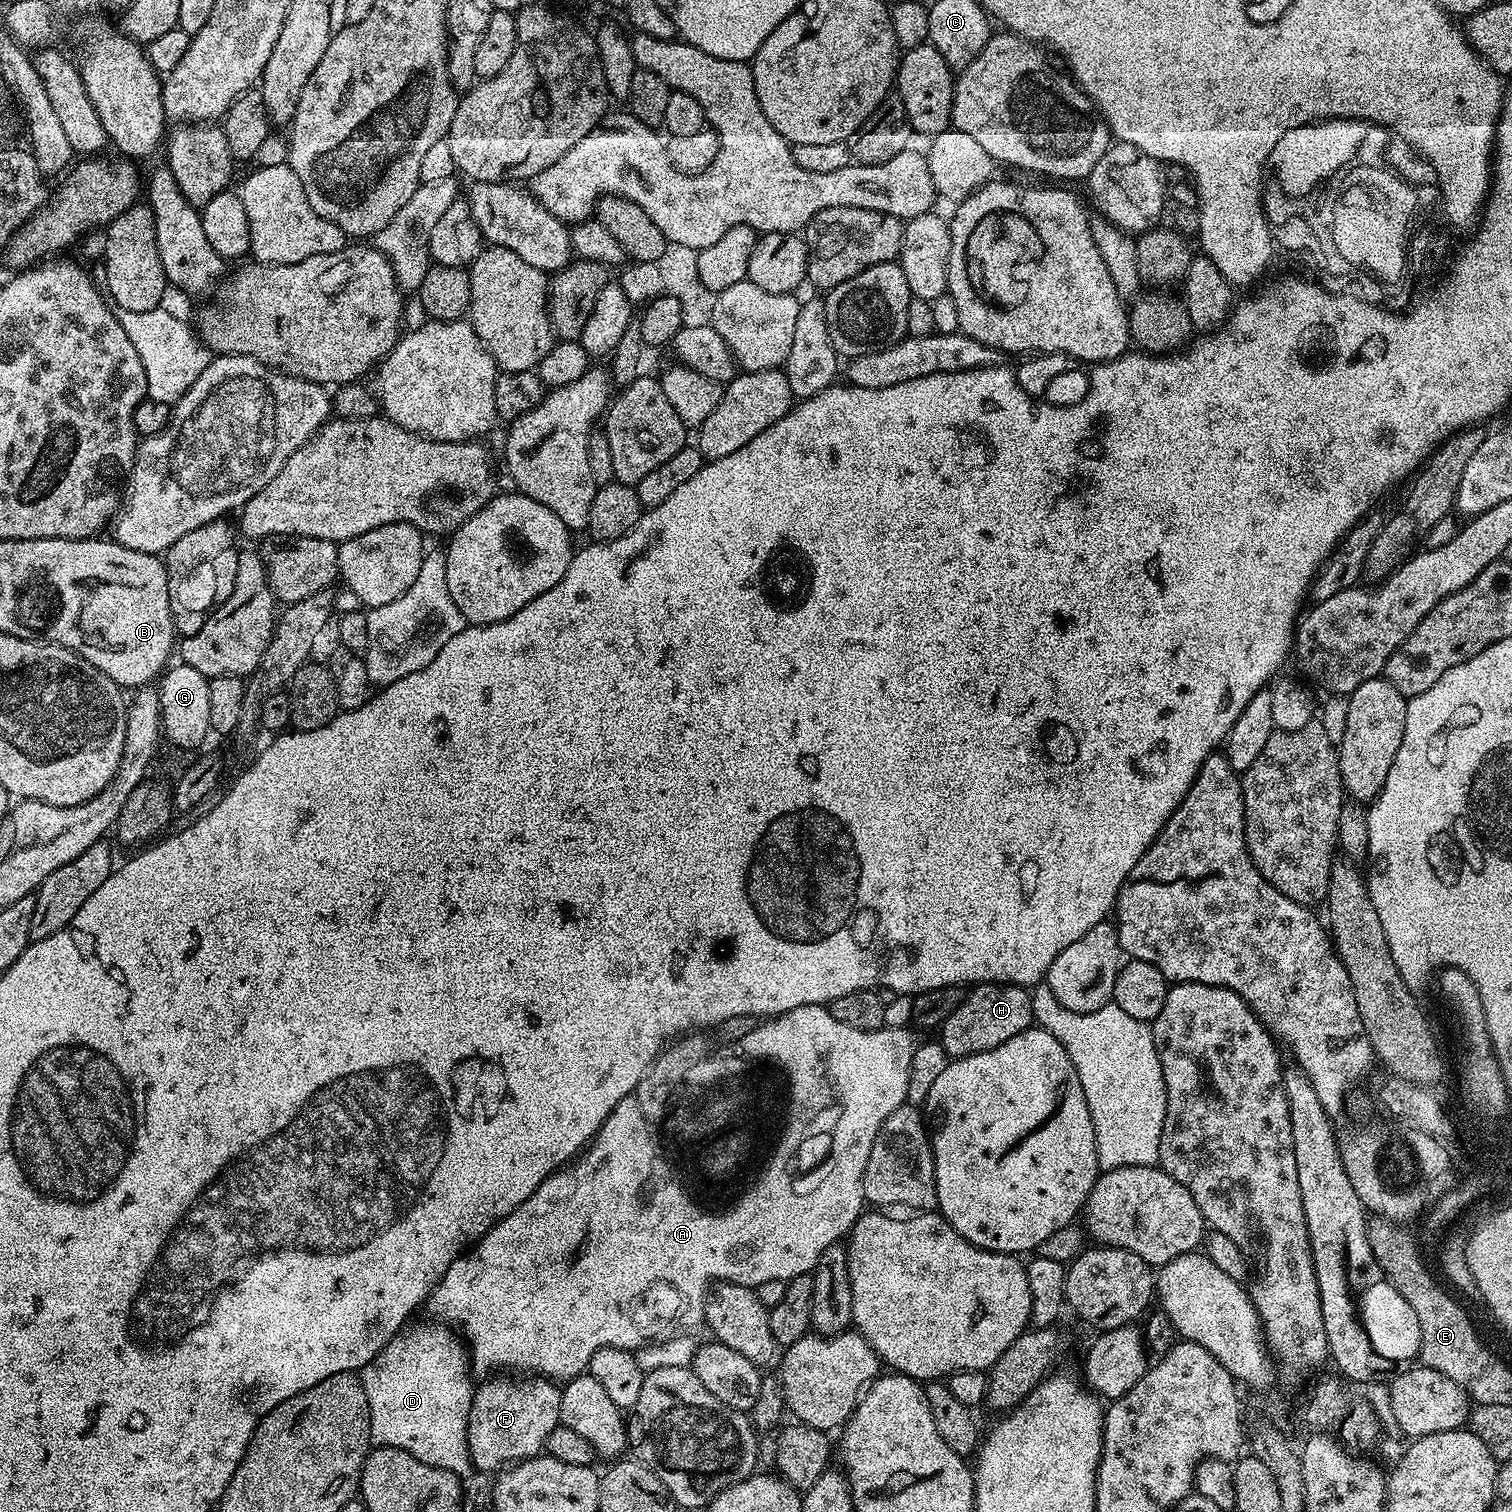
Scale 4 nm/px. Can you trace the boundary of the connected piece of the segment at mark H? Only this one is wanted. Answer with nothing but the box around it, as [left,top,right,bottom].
[938,984,1033,1058]

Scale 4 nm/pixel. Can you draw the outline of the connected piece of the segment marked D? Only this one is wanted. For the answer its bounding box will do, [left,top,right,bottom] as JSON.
[359,1322,474,1476]

